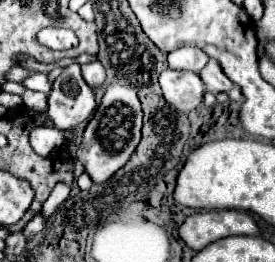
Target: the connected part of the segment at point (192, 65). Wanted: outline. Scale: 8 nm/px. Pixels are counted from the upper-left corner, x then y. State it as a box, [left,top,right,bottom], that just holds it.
[168,46,208,72]

